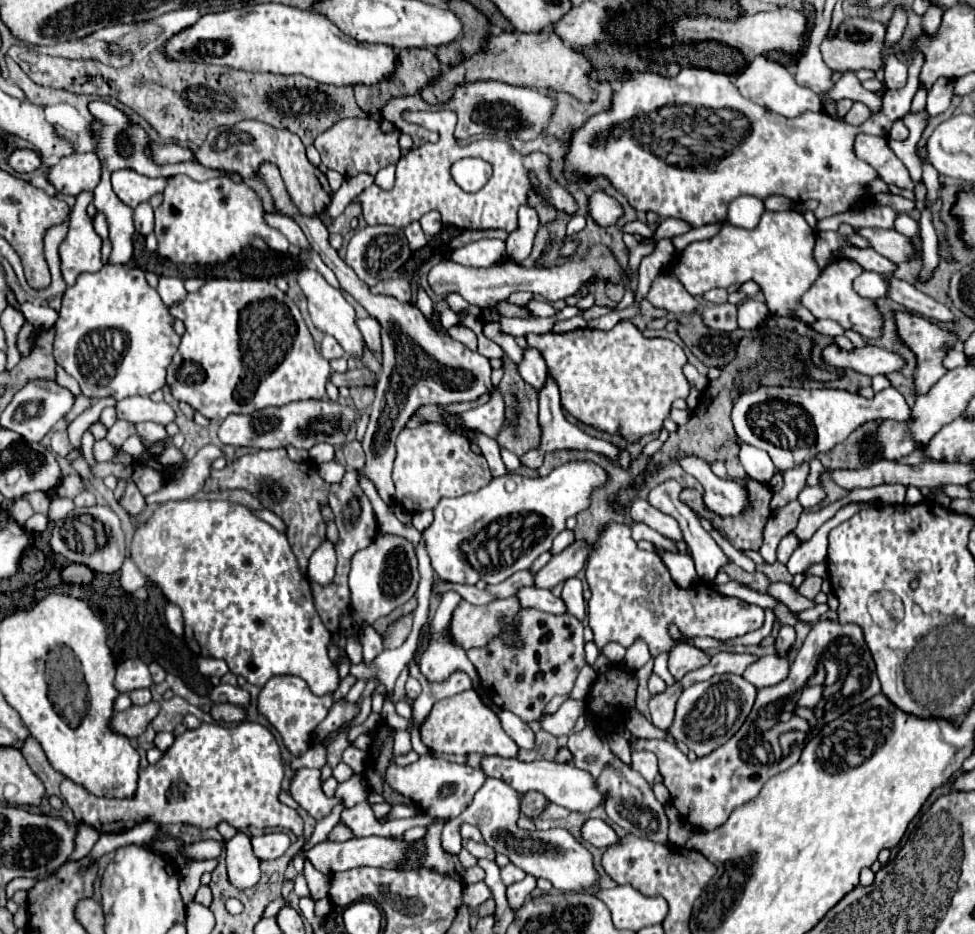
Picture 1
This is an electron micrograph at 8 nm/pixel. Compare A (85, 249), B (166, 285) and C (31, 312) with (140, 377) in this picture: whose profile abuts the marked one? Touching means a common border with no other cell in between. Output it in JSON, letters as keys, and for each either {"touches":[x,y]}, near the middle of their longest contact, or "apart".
{"A":{"touches":[85,272]},"B":{"touches":[161,298]},"C":{"touches":[57,319]}}

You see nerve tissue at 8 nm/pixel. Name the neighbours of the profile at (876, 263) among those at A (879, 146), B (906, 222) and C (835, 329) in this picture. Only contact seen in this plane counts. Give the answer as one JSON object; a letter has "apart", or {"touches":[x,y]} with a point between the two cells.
{"A":"apart","B":"apart","C":"apart"}

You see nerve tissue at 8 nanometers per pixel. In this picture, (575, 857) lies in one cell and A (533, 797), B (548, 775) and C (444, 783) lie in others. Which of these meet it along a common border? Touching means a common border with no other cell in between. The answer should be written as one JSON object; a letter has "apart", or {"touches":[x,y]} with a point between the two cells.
{"A":{"touches":[520,803]},"B":{"touches":[506,783]},"C":{"touches":[474,796]}}

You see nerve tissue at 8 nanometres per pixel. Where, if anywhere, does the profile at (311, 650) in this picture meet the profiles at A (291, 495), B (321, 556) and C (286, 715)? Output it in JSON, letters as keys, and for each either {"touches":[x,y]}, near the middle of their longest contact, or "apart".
{"A":{"touches":[294,554]},"B":{"touches":[308,578]},"C":{"touches":[302,679]}}

